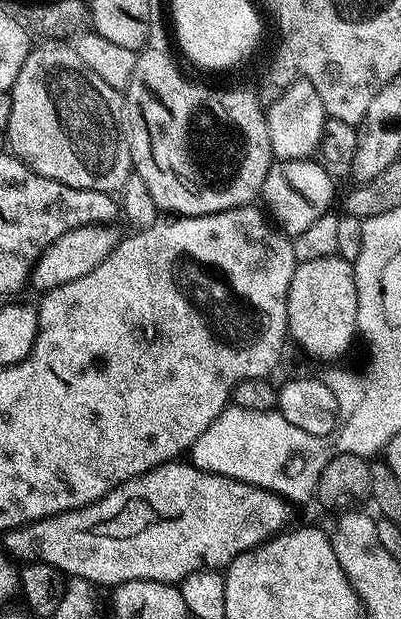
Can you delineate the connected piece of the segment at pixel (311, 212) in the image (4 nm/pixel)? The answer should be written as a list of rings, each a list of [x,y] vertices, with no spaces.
[[[313,158],[279,159],[271,163],[268,177],[264,177],[260,199],[261,202],[266,202],[265,210],[269,218],[287,236],[293,237],[304,233],[304,229],[311,227],[321,215],[331,210],[330,202],[334,199],[334,187],[334,178]]]

